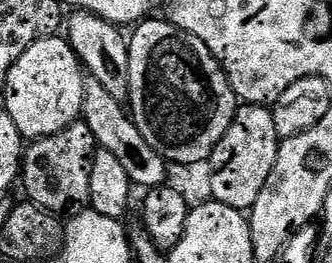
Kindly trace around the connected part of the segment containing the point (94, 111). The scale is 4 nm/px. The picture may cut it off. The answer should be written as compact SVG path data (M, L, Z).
M88 78L83 85L83 114L82 122L89 125L93 133L96 144L102 150L113 153L117 161L121 161L121 166L125 168L125 173L129 173L132 184L136 188L150 189L164 186L168 182L167 170L169 164L162 155L141 137L137 129L135 120L130 118L125 110L124 104L107 92L105 85L101 85L96 79Z

